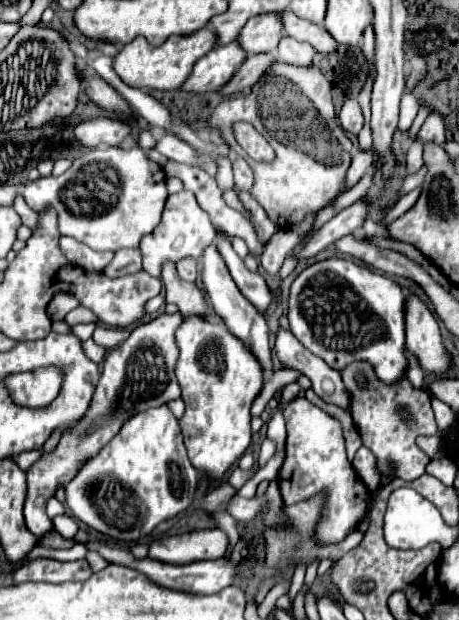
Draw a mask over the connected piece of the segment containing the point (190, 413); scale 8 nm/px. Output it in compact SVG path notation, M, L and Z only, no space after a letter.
M189 316L177 330L177 378L181 382L181 398L187 406L179 424L191 464L211 480L219 480L247 450L251 442L249 408L265 384L265 370L261 370L263 366L255 354L229 332L219 316L215 318Z

